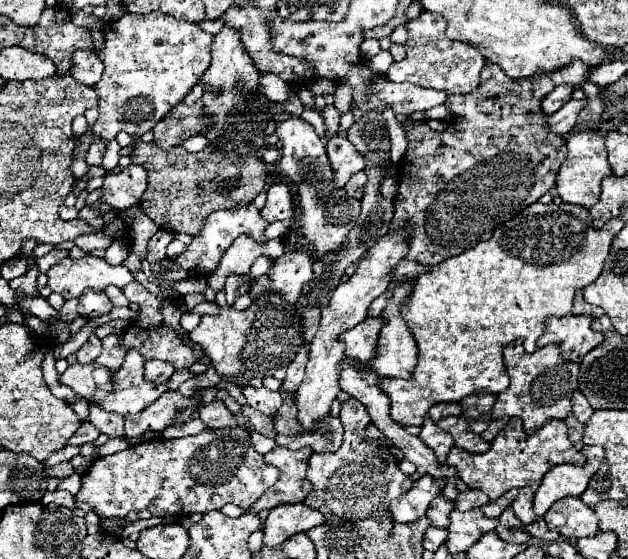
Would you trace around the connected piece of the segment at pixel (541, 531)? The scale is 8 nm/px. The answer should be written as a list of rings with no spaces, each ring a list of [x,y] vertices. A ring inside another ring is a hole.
[[[538,518],[538,520],[534,520],[532,524],[528,524],[526,528],[524,528],[530,536],[534,536],[534,538],[540,538],[540,540],[556,540],[560,534],[556,532],[556,536],[550,536],[550,530],[546,528],[546,522],[542,520],[542,518]]]

